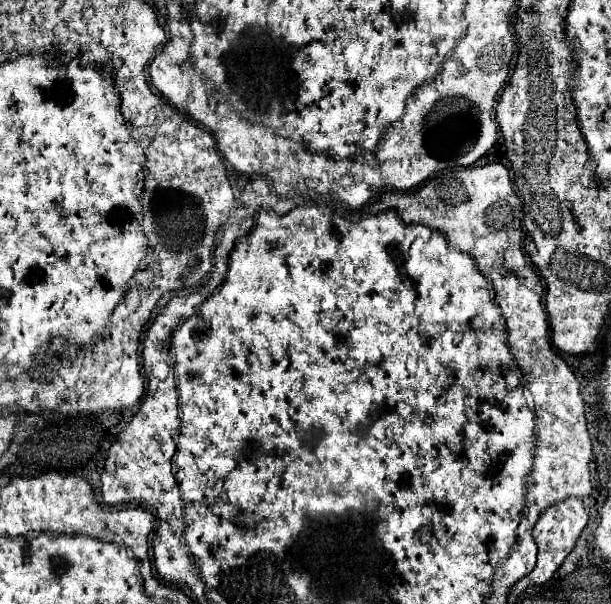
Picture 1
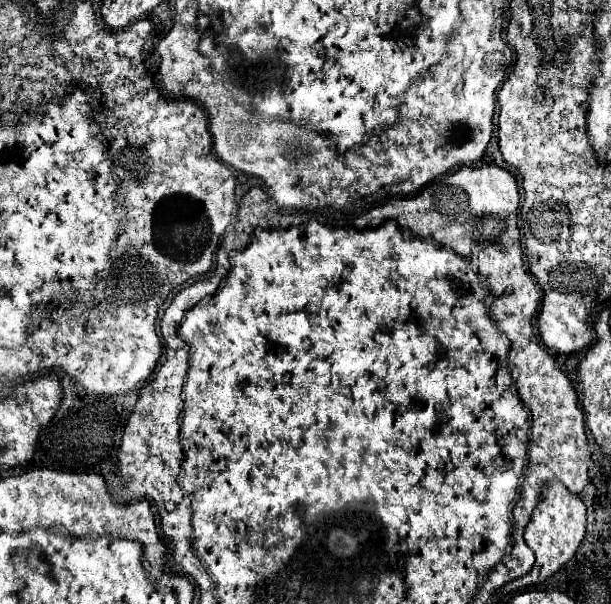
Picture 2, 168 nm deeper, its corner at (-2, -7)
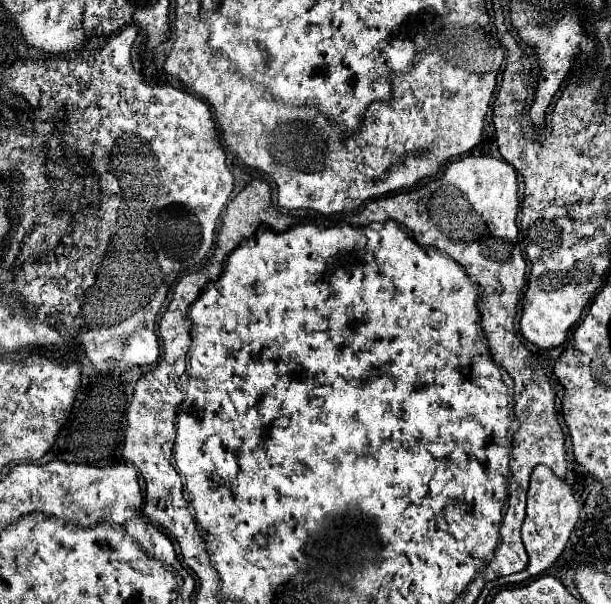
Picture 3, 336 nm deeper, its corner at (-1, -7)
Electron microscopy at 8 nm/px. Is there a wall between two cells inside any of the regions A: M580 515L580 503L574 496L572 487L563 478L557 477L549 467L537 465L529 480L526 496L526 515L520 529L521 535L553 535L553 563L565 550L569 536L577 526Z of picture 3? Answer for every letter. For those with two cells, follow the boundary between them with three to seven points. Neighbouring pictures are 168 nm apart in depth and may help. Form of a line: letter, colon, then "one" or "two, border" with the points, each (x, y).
A: one

